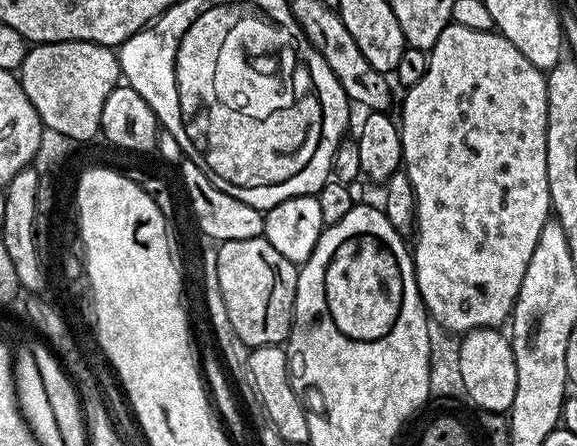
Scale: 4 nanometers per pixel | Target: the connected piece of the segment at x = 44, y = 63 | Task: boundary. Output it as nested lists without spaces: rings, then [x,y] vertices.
[[[62,41],[61,43],[38,43],[29,46],[22,65],[18,68],[18,78],[30,105],[38,113],[41,123],[49,132],[70,137],[76,145],[88,143],[95,135],[101,134],[102,105],[115,87],[121,86],[120,56],[111,47],[103,47],[90,41]]]

